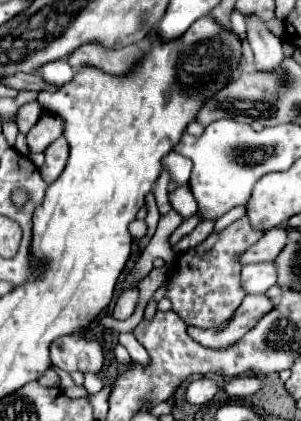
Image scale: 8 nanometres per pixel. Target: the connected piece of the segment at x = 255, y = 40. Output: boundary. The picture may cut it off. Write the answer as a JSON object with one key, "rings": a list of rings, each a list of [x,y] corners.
{"rings":[[[246,17],[248,25],[248,41],[254,51],[254,67],[256,71],[274,71],[284,61],[282,39],[272,35],[260,17]]]}

